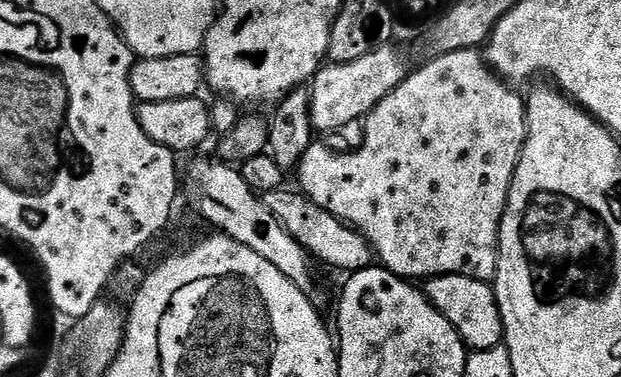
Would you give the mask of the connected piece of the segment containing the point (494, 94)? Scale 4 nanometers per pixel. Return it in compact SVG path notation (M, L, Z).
M479 50L436 55L425 67L418 68L413 75L412 72L405 74L404 80L366 116L362 123L364 140L361 141L357 151L352 151L349 155L335 155L326 144L314 141L310 149L306 149L298 168L299 190L322 209L334 213L334 217L338 217L349 227L361 231L367 237L375 258L379 260L384 270L393 271L402 279L427 281L433 275L461 275L483 283L492 283L496 278L496 266L500 256L500 222L508 204L510 185L514 181L514 173L518 169L520 154L528 136L526 99L523 94L520 96L516 91L519 90L505 82L488 66L487 58Z

